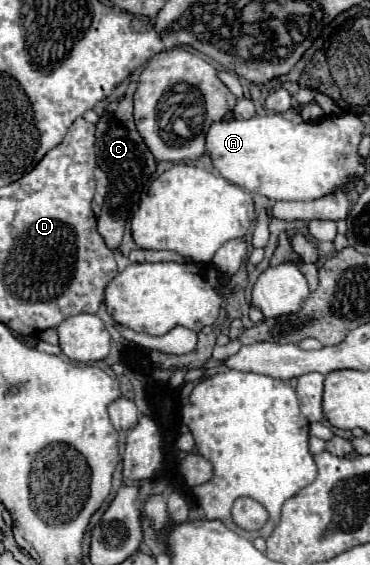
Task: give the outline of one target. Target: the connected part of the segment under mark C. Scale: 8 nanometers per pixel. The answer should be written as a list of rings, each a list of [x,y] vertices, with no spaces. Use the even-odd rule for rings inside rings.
[[[135,83],[129,85],[127,93],[119,101],[111,101],[103,115],[101,121],[97,123],[97,165],[107,173],[109,177],[109,191],[105,195],[103,209],[99,213],[99,233],[105,237],[107,247],[113,251],[121,245],[125,225],[131,219],[133,211],[139,205],[139,195],[153,175],[157,163],[149,149],[145,149],[145,143],[141,141],[141,135],[135,129],[133,123],[133,93],[135,93]]]

